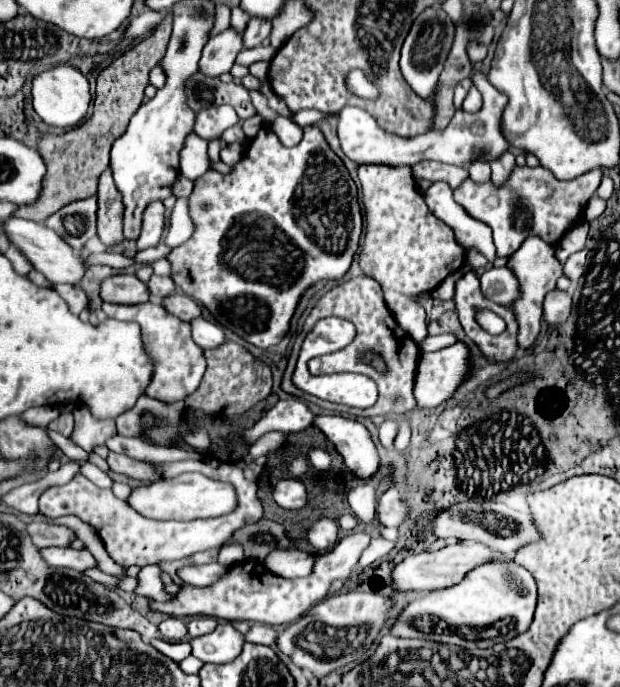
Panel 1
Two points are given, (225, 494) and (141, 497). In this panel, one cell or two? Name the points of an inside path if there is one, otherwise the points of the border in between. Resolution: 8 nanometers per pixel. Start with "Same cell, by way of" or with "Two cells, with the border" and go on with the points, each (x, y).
Same cell, by way of (183, 496)

